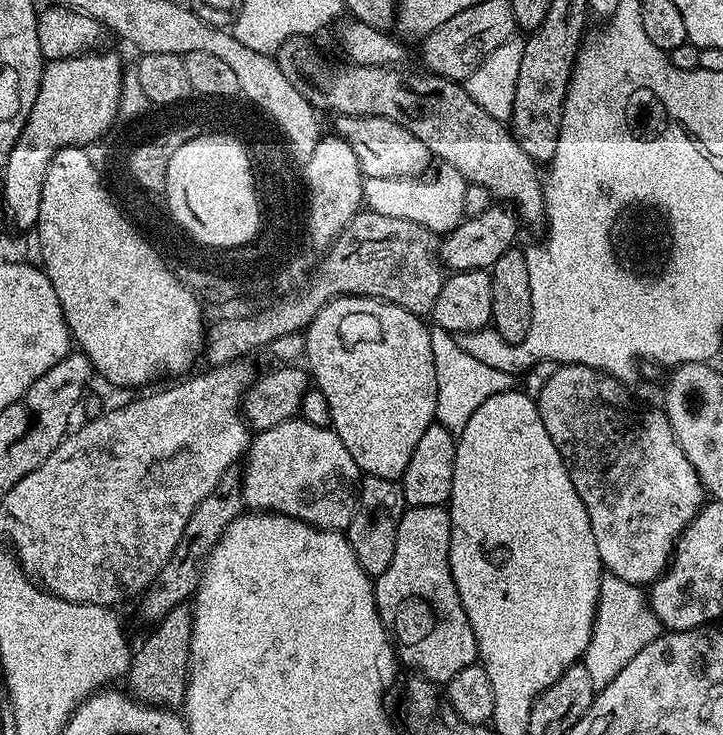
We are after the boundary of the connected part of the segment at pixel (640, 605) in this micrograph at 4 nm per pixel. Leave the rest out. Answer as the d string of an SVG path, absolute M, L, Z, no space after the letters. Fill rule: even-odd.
M617 576L600 577L600 597L596 607L596 622L592 627L592 637L584 651L582 662L590 673L594 686L605 688L629 664L630 658L638 655L642 646L650 646L662 634L660 619L654 614L652 601L639 584L622 582Z

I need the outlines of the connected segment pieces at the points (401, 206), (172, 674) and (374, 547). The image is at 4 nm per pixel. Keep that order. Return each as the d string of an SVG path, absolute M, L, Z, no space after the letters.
M447 166L441 169L437 176L429 175L427 178L365 179L363 203L373 212L386 214L390 218L410 218L410 222L418 222L437 234L453 232L465 219L462 202L469 183L462 178L462 174L458 174L458 170Z
M187 603L174 606L155 625L156 628L132 653L132 665L128 667L126 683L127 691L142 704L151 704L153 708L167 708L180 710L184 707L186 690L188 689L188 651L190 650L190 638L192 637L192 610Z
M364 476L358 485L356 509L346 535L362 570L375 578L381 576L394 558L394 542L398 538L398 522L405 510L404 489L397 481Z

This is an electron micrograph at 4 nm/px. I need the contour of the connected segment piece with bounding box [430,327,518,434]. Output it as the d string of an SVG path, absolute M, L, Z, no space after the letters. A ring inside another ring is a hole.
M433 327L430 331L430 350L434 354L434 374L438 378L435 423L450 429L453 434L459 434L464 429L466 422L470 422L470 417L474 415L474 410L478 410L478 406L482 406L486 398L517 391L517 376L478 362L478 358L462 350L459 339L451 332Z

